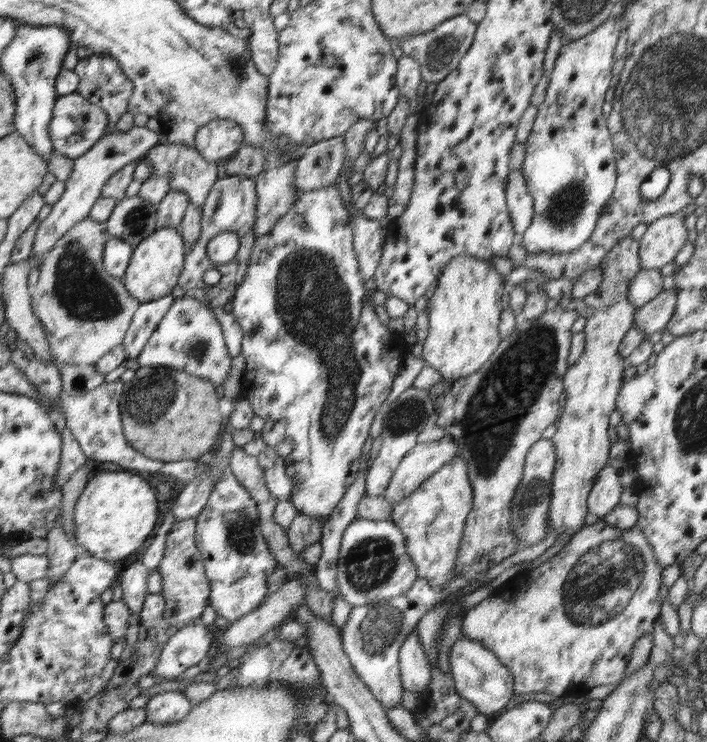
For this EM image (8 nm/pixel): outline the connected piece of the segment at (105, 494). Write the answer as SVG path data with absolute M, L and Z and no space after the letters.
M130 472L97 473L86 483L74 508L74 532L78 546L84 547L96 558L112 562L130 556L144 544L156 526L160 512L154 491L146 480Z

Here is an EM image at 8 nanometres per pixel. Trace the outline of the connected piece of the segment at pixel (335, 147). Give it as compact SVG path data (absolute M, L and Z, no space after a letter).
M344 135L320 140L305 148L295 168L295 186L311 191L335 184L345 164Z

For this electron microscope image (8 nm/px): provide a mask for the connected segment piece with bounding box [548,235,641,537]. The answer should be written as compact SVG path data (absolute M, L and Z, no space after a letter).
M631 235L624 237L603 258L602 264L598 266L603 277L596 291L587 294L583 299L572 298L572 306L578 311L579 316L586 318L584 328L585 347L584 353L578 358L573 366L564 373L564 392L568 395L566 406L556 422L556 434L552 436L551 442L557 454L556 466L553 472L552 495L550 496L550 507L548 513L549 530L556 530L559 537L572 536L585 525L584 519L588 514L588 496L594 487L596 474L608 464L611 443L608 437L609 419L616 410L616 398L623 382L624 358L618 354L618 348L624 335L634 326L637 309L630 301L628 289L632 279L641 269L639 259L639 242Z

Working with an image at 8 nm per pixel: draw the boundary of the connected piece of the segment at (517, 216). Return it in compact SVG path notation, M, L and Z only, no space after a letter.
M521 168L511 170L505 190L507 209L516 236L522 236L533 217L533 198L526 186Z

